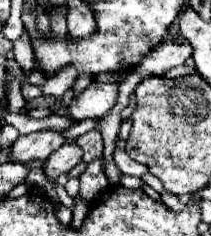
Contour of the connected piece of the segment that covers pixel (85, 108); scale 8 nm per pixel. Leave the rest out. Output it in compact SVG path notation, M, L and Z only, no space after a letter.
M95 80L83 92L73 96L67 110L75 120L103 118L113 108L115 102L117 102L117 84Z

